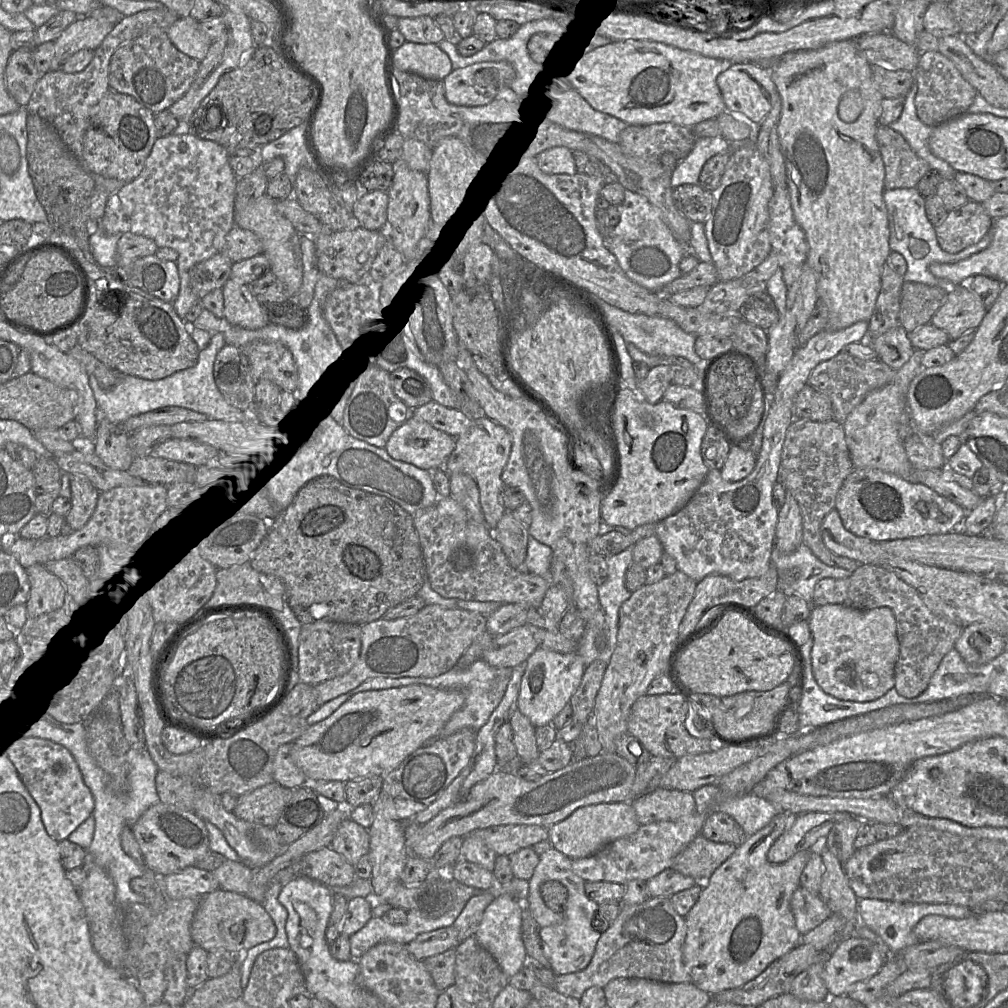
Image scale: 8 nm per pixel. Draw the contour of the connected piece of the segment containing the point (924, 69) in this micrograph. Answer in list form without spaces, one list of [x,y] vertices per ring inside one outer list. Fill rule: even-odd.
[[[939,50],[920,52],[913,74],[917,85],[914,100],[917,116],[924,124],[931,127],[937,127],[967,113],[968,107],[978,94],[976,89],[963,78],[953,62]]]

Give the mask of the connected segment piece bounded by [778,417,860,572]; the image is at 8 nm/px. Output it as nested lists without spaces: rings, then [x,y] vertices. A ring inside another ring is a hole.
[[[794,418],[790,424],[783,446],[778,481],[797,501],[803,521],[803,543],[823,563],[855,571],[859,562],[831,552],[824,544],[821,526],[825,516],[835,509],[836,496],[845,479],[854,469],[848,450],[845,431],[837,421],[811,421]]]

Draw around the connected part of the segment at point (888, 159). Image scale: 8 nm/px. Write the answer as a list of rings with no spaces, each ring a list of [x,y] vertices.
[[[878,126],[876,140],[885,168],[885,189],[917,187],[919,180],[930,169],[928,163],[912,150],[900,133],[888,126]]]

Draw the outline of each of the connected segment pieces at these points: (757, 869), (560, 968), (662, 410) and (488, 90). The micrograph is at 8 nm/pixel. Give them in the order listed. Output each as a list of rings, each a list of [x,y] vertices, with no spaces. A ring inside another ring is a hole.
[[[779,812],[770,821],[769,824],[764,826],[756,833],[750,836],[746,836],[743,843],[736,848],[735,852],[713,872],[713,874],[707,880],[707,885],[702,889],[698,901],[691,908],[691,910],[684,916],[687,927],[687,933],[683,948],[683,961],[685,968],[691,975],[692,978],[691,983],[694,984],[696,987],[698,987],[699,989],[711,995],[714,995],[724,990],[741,987],[744,984],[748,983],[749,981],[755,979],[757,976],[759,976],[771,963],[781,958],[783,955],[789,952],[800,942],[802,934],[796,927],[790,902],[794,891],[801,885],[800,883],[801,873],[805,865],[807,864],[812,851],[811,849],[798,851],[788,860],[781,863],[770,862],[767,857],[770,847],[773,845],[776,839],[794,823],[794,821],[797,818],[797,815],[798,814],[789,812]]]
[[[557,849],[549,855],[552,855],[553,859],[557,858],[557,862],[560,861],[561,874],[569,877],[569,880],[566,880],[568,899],[564,920],[560,924],[540,928],[539,937],[552,971],[556,975],[571,974],[585,969],[594,955],[597,942],[602,934],[593,924],[599,904],[587,897],[586,881],[573,872],[571,858]]]
[[[622,386],[613,410],[613,424],[620,452],[621,471],[614,489],[603,494],[601,521],[631,531],[644,524],[658,524],[680,511],[709,472],[701,455],[702,441],[708,428],[704,416],[689,409],[678,408],[665,400],[650,404],[638,390]]]
[[[507,61],[474,63],[453,69],[444,79],[447,101],[458,106],[482,106],[493,101],[497,93],[509,87],[515,76]]]

